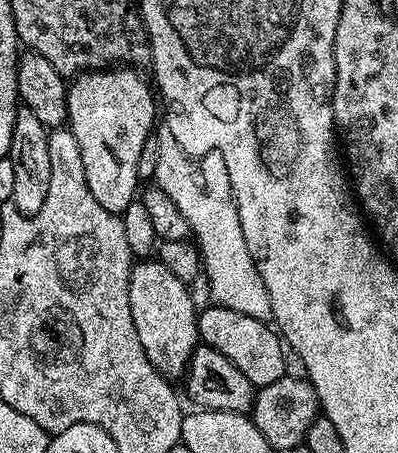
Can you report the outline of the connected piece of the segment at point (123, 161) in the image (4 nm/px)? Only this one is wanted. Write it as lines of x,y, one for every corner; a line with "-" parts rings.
107,69
95,73
84,73
69,84
66,92
66,112
68,114
68,130
76,137
76,145
80,145
80,157
84,161
84,177
88,177
88,189
92,189
92,197
108,209
108,213
121,217
136,201
140,191
138,162
142,148
147,146
146,139
150,128
155,128
154,99
132,69

